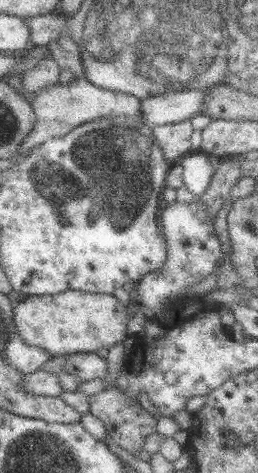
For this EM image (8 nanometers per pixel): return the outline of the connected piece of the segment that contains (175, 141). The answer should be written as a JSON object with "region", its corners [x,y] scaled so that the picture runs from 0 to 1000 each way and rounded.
{"region":[[[733,252],[589,266],[593,292],[620,309],[628,328],[655,342],[740,315],[733,288],[740,288],[744,275]]]}

